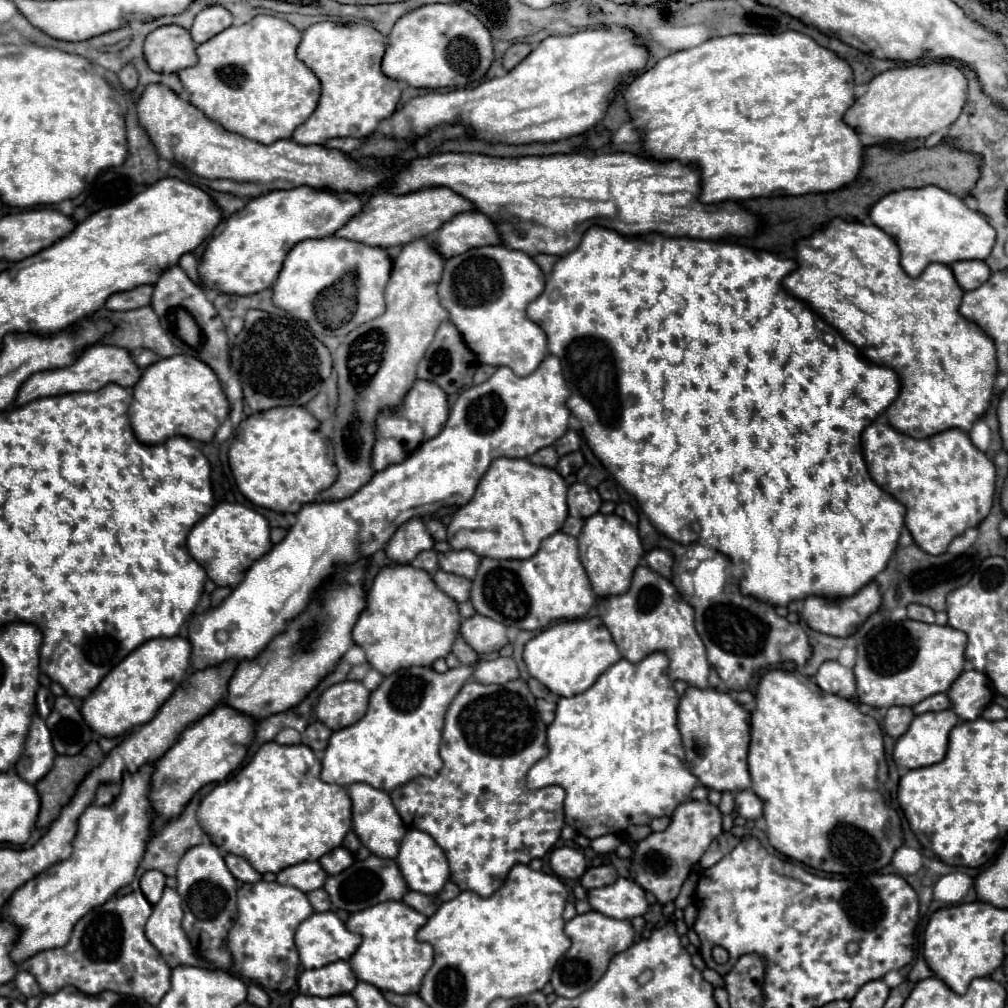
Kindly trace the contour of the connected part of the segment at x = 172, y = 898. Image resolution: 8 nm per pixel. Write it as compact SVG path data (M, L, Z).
M166 887L162 899L152 907L152 915L146 923L146 937L172 969L178 965L198 965L182 929L182 899L176 889Z

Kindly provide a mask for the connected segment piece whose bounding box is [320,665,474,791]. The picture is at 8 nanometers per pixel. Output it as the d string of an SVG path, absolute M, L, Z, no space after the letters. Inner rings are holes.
M460 665L456 669L448 669L446 673L436 673L432 667L408 667L384 677L380 687L370 695L366 715L358 723L332 733L328 747L324 751L320 779L342 787L348 787L352 783L368 783L374 789L392 791L420 775L436 777L438 771L442 769L442 759L438 751L442 743L444 713L450 701L456 697L458 689L462 689L462 685L468 679L472 679L472 673L474 665Z

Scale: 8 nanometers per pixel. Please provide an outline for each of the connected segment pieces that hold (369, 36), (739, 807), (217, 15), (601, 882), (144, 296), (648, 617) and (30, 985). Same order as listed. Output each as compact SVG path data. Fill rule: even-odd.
M332 21L314 23L302 33L296 53L322 83L322 97L316 111L292 135L296 143L324 145L332 137L368 137L378 129L382 119L396 111L400 83L380 71L384 43L372 25L338 25Z
M748 789L748 791L740 791L734 795L736 799L736 813L744 819L760 819L762 817L762 801Z
M214 5L214 7L206 7L204 11L200 11L194 19L194 25L190 27L190 35L194 39L196 45L208 41L210 37L218 35L220 31L228 29L232 25L234 17L228 9Z
M602 865L602 867L592 867L592 869L588 869L588 871L582 875L580 883L582 883L584 889L594 889L594 887L610 885L610 883L614 883L616 879L618 879L616 869L614 869L612 865Z
M142 285L130 291L110 295L104 307L110 311L130 311L130 309L146 307L150 303L150 297L152 297L152 285Z
M638 567L634 571L632 585L626 593L606 597L604 607L600 609L600 617L604 625L610 629L618 651L630 663L642 661L646 655L654 651L662 651L670 659L670 679L682 679L690 687L706 689L708 687L708 661L706 649L694 629L694 609L680 599L676 587L664 579L662 575L654 573L648 567ZM642 595L642 615L636 617L636 601Z
M18 971L14 983L16 983L16 989L18 989L22 995L26 995L26 997L36 997L36 995L40 995L40 987L38 987L36 979L34 979L28 971Z

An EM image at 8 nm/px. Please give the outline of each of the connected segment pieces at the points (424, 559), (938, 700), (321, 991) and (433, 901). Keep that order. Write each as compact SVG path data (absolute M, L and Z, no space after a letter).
M422 551L414 561L412 565L416 569L424 569L428 573L434 573L438 569L438 557L436 557L436 551Z
M938 693L938 695L932 695L932 697L924 699L924 701L920 701L912 709L914 709L916 715L928 713L928 711L942 711L942 709L950 709L950 701L948 701L946 693Z
M334 961L320 969L302 971L298 977L298 987L302 995L314 997L332 997L340 993L350 993L356 987L358 979L354 977L348 961Z
M408 891L402 901L406 901L406 905L418 909L426 917L434 915L436 909L442 905L442 901L438 899L438 895L424 895L424 893L414 893L414 891Z

